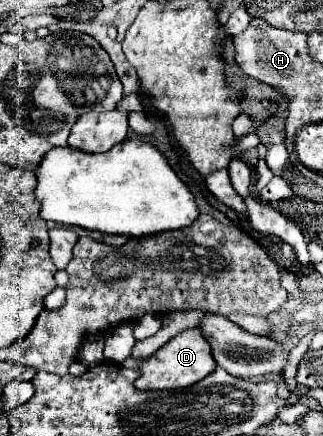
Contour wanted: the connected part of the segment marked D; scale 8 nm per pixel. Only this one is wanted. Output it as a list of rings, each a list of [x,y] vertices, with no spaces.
[[[198,329],[182,331],[180,335],[176,335],[172,341],[168,341],[164,347],[160,347],[148,359],[128,357],[122,365],[140,371],[140,377],[136,379],[136,389],[140,389],[140,391],[146,391],[146,389],[184,389],[184,387],[198,383],[200,379],[204,379],[206,375],[210,375],[216,369],[216,361],[212,359],[210,345]]]

